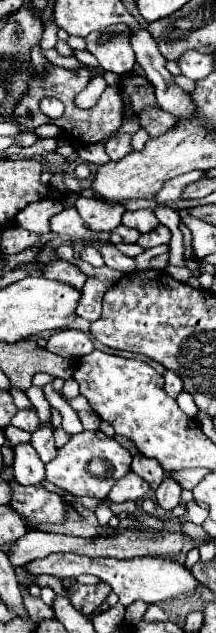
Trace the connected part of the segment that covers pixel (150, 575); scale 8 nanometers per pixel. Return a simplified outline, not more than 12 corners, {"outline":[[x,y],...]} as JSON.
{"outline":[[57,552],[29,562],[31,574],[93,574],[125,608],[195,592],[175,560],[119,560]]}

